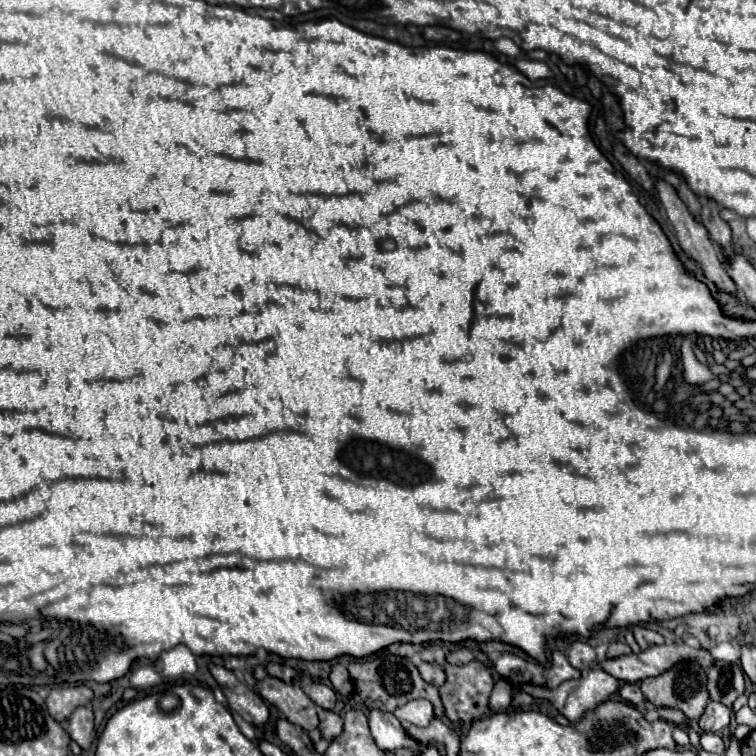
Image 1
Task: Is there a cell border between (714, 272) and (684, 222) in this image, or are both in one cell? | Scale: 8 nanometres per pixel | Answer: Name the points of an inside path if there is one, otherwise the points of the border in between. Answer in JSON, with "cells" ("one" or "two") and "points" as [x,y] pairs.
{"cells":"one","points":[[692,230]]}

